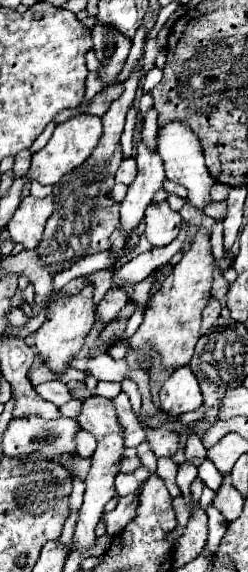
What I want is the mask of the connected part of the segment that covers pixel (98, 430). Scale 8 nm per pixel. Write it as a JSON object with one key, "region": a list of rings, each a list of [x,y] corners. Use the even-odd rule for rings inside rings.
{"region":[[[90,396],[82,402],[82,408],[76,416],[76,420],[80,422],[80,426],[90,432],[96,440],[98,440],[98,448],[92,456],[92,468],[86,476],[86,494],[84,494],[84,504],[80,508],[80,520],[76,524],[76,532],[74,532],[74,540],[78,544],[80,550],[84,548],[90,548],[96,540],[96,534],[94,534],[94,528],[104,512],[104,504],[116,496],[116,490],[114,490],[114,478],[116,474],[120,472],[120,460],[122,460],[122,452],[126,448],[124,444],[124,428],[120,426],[118,418],[116,418],[116,408],[112,404],[112,400],[106,400],[106,398],[98,398],[98,396]]]}

